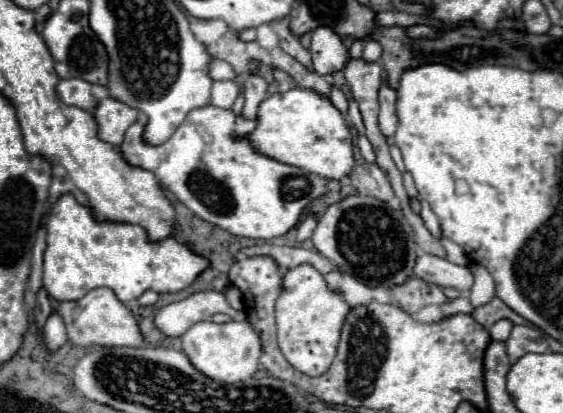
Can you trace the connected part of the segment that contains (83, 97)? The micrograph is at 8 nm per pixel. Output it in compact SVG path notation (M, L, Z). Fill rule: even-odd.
M82 78L60 80L56 86L56 94L68 106L76 106L88 112L92 112L96 106L96 98L90 92L90 82L84 82Z

